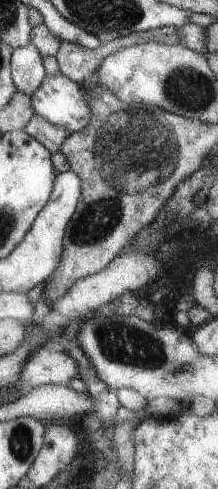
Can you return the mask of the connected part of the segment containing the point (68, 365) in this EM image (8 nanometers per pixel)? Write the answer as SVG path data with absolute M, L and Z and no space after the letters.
M43 346L37 348L27 358L19 379L25 383L27 388L36 388L51 384L67 386L74 377L78 377L78 365L74 363L71 356L65 352L50 352L49 349L45 349Z

